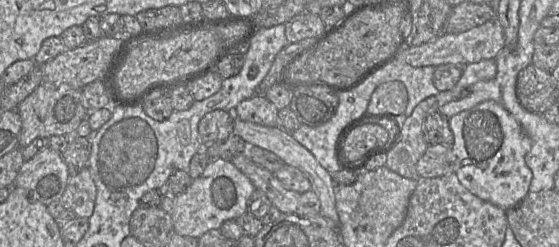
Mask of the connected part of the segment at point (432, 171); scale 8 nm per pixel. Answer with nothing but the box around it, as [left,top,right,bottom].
[417,145,455,178]

